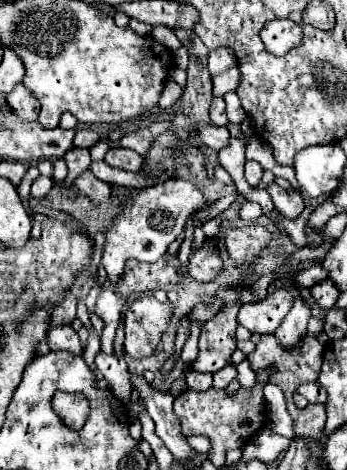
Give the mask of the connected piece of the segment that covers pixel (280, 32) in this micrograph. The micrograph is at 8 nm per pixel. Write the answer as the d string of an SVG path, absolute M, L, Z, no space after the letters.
M274 19L262 27L260 39L272 55L286 55L302 41L302 27L288 19Z

